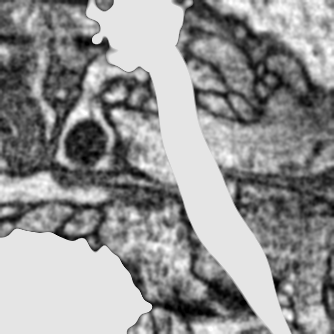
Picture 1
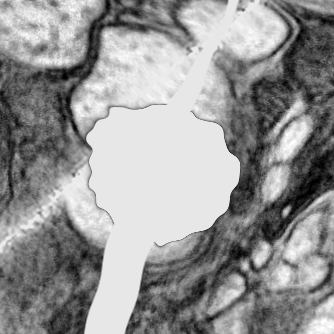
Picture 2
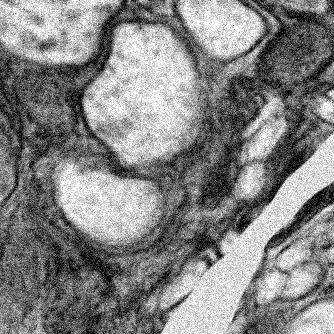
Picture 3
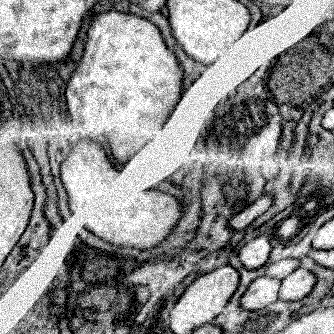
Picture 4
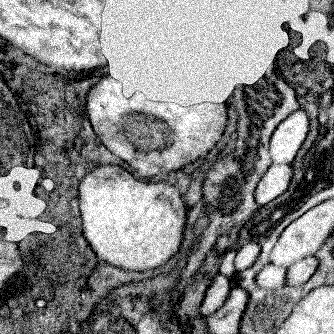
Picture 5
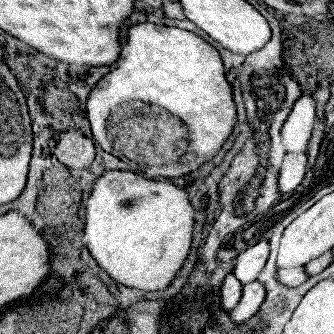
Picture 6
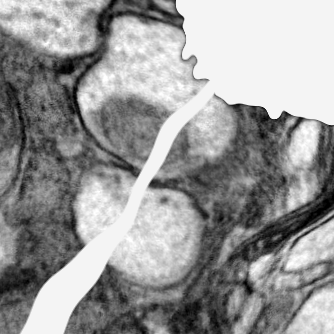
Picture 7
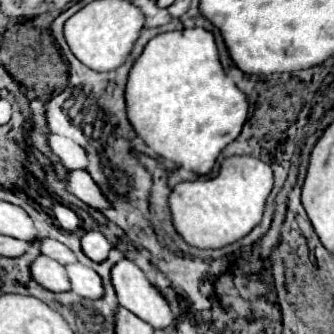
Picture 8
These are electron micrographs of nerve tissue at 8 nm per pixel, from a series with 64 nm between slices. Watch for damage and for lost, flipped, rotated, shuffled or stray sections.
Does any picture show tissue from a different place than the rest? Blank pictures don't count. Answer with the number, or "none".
1

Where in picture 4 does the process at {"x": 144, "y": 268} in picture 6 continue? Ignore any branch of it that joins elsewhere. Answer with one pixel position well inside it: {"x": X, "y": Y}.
{"x": 129, "y": 216}

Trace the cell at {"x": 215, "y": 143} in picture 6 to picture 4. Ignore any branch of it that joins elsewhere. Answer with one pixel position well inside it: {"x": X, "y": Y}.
{"x": 126, "y": 77}

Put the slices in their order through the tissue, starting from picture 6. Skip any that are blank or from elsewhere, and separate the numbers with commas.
6, 7, 5, 2, 3, 8, 4

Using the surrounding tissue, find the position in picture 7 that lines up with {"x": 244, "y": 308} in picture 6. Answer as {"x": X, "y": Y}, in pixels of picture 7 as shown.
{"x": 252, "y": 313}

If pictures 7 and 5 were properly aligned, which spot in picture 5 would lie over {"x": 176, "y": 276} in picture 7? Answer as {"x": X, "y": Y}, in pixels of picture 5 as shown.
{"x": 162, "y": 267}

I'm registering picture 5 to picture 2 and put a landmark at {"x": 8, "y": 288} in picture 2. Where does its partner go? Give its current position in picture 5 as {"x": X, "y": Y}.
{"x": 18, "y": 297}

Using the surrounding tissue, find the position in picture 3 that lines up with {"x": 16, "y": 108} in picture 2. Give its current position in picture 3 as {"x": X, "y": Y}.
{"x": 29, "y": 104}

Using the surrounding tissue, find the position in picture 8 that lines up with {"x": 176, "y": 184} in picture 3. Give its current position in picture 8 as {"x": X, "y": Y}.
{"x": 154, "y": 186}

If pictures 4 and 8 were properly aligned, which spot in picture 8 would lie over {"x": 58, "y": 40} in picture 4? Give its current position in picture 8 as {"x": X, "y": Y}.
{"x": 250, "y": 57}

